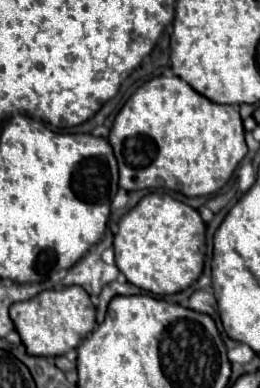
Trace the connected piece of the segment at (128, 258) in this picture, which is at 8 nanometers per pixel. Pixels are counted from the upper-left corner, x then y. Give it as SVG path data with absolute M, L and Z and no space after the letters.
M149 193L121 217L113 247L115 263L129 283L153 295L171 295L187 289L203 271L205 223L193 207L171 195Z

